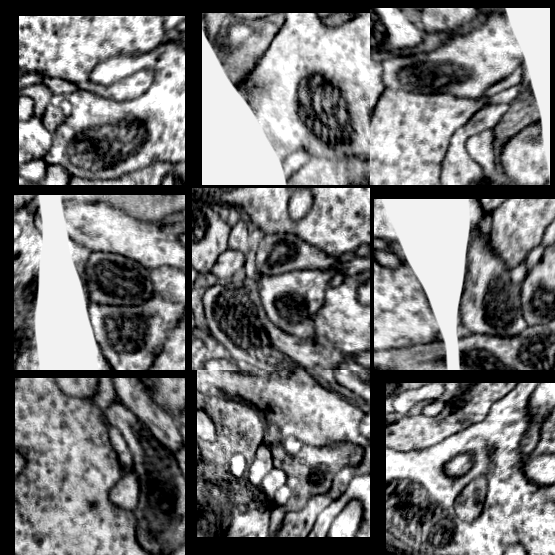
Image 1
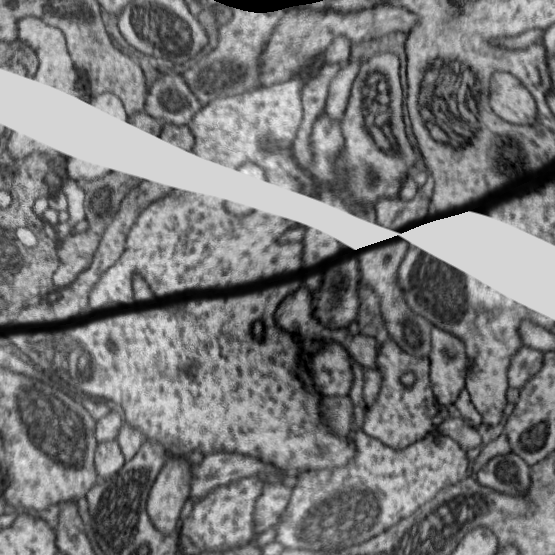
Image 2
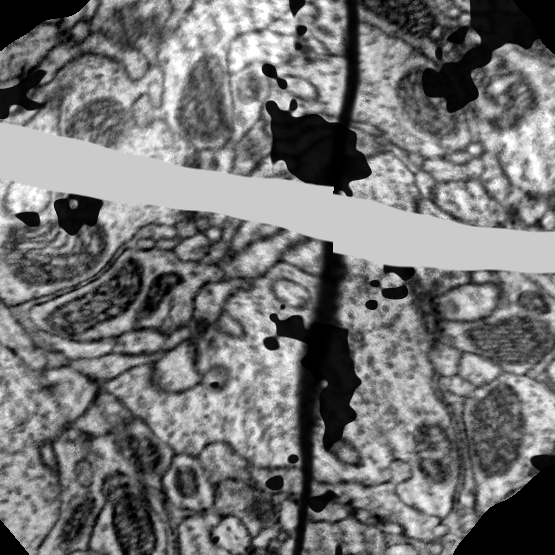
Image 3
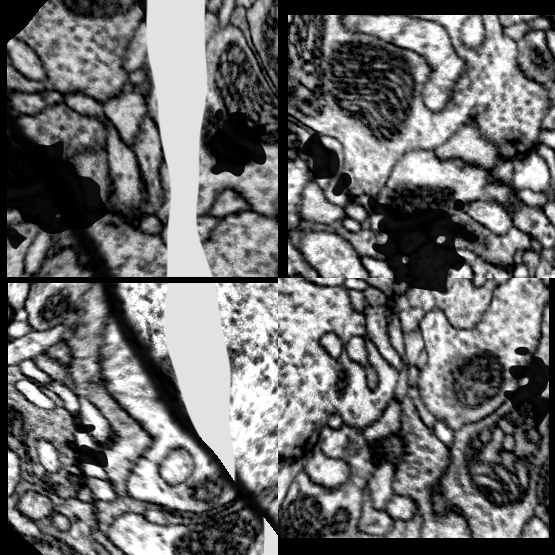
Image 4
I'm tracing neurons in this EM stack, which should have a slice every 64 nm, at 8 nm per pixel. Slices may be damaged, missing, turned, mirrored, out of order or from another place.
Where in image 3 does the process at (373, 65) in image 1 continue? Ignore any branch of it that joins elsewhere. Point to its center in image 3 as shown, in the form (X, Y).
(185, 481)

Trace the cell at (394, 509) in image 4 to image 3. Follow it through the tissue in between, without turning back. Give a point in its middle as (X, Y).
(532, 207)

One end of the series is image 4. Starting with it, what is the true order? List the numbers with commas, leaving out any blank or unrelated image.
4, 3, 2, 1

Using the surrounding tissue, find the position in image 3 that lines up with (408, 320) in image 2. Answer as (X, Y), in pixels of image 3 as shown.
(240, 104)

